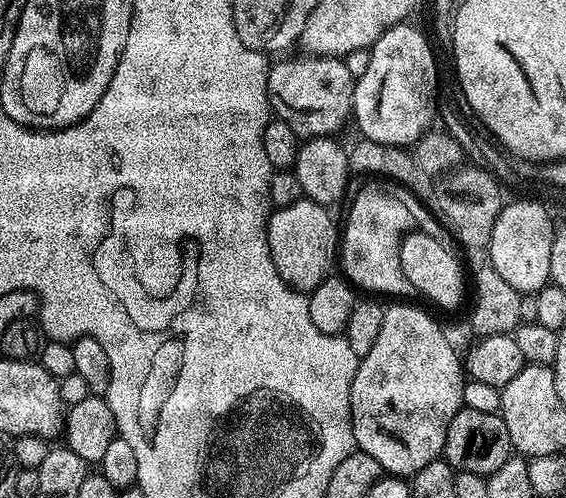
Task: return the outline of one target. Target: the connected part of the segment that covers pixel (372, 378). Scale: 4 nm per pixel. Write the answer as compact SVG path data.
M392 304L382 316L382 328L374 340L374 348L360 359L350 388L352 431L359 453L368 455L381 471L397 476L411 476L426 464L441 457L446 444L446 428L464 405L462 388L466 381L462 358L456 355L444 330L424 310L408 304Z

